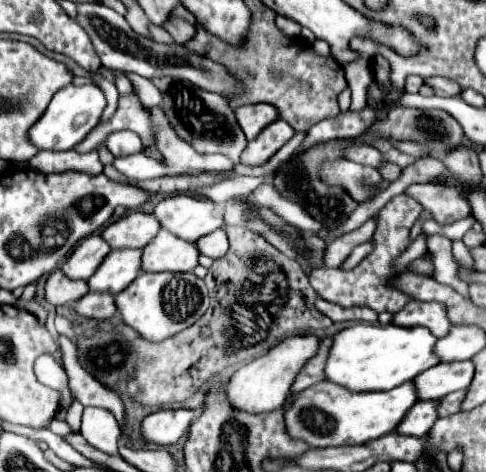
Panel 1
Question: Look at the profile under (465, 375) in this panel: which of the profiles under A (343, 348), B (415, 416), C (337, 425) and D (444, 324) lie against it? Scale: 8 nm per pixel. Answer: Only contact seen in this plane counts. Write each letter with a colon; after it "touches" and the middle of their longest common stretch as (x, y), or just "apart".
A: touches (426, 370)
B: touches (429, 399)
C: touches (416, 389)
D: apart

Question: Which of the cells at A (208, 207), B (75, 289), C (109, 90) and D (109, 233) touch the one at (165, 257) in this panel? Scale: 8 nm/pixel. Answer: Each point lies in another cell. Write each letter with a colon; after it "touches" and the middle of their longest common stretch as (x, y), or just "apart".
A: touches (177, 236)
B: apart
C: apart
D: touches (153, 239)

